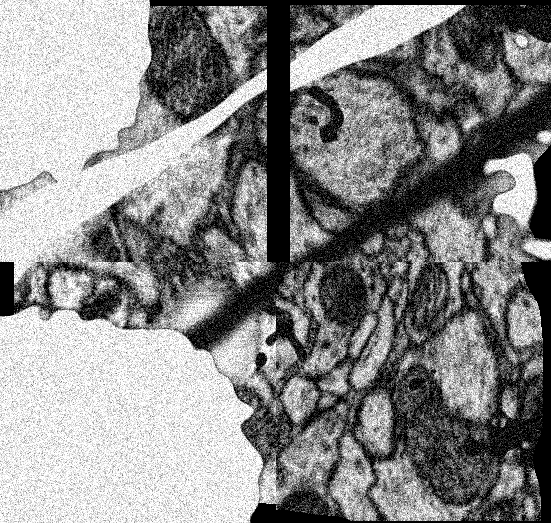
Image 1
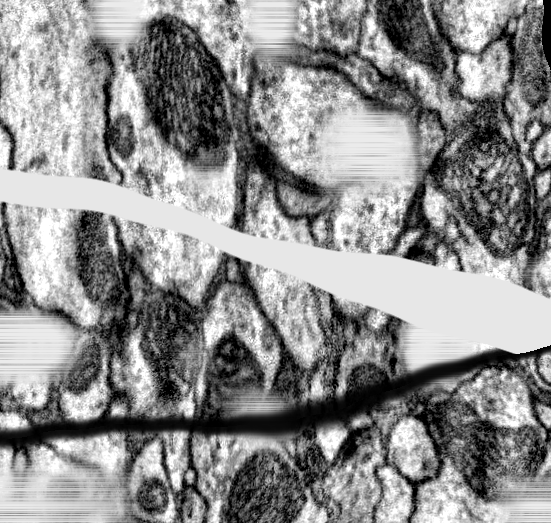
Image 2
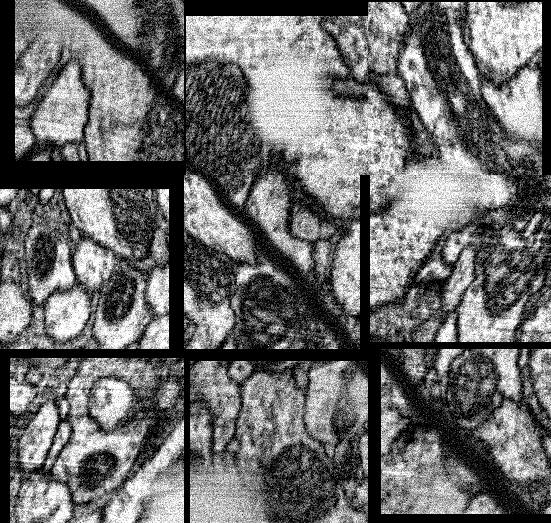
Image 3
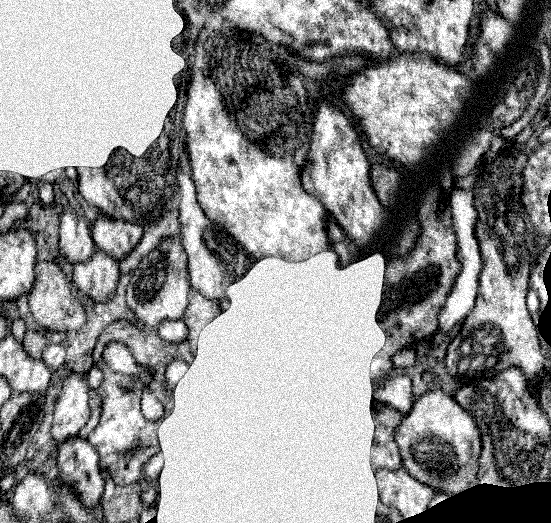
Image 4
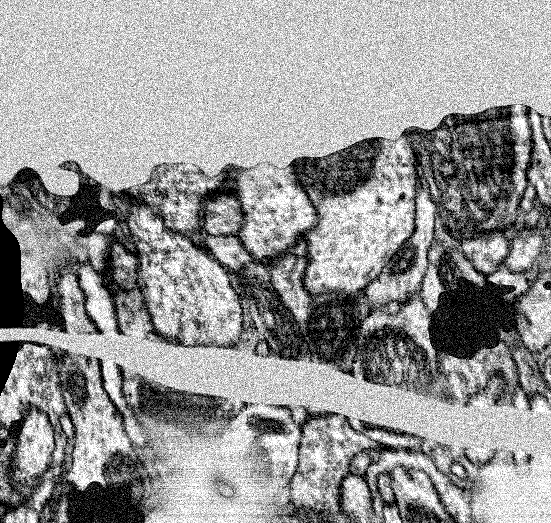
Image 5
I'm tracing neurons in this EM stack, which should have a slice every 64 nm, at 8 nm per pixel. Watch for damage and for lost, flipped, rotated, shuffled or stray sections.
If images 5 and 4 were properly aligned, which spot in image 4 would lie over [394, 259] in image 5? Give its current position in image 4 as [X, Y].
[227, 240]

